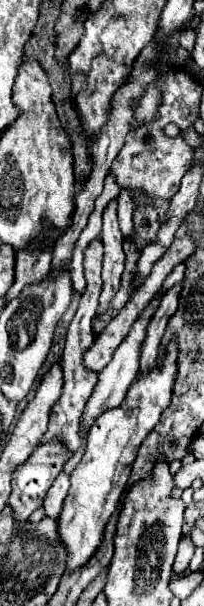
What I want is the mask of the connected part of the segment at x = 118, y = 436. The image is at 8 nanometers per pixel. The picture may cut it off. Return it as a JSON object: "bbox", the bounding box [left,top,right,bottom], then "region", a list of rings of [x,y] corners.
{"bbox":[58,339,178,571],"region":[[[172,339],[168,345],[164,367],[154,367],[148,375],[136,379],[130,385],[122,405],[102,413],[92,425],[88,433],[86,453],[70,475],[70,483],[72,483],[70,493],[64,501],[64,509],[58,519],[60,537],[70,553],[66,571],[84,565],[100,547],[104,527],[110,515],[118,509],[120,495],[126,489],[126,481],[130,477],[138,447],[152,431],[152,427],[158,423],[160,413],[170,405],[172,385],[176,377],[176,357],[178,357],[178,345]]]}

